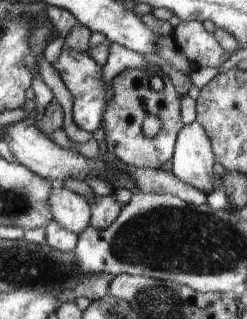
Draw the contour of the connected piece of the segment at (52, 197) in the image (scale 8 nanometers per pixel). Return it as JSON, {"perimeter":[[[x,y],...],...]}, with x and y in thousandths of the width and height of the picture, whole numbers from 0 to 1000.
{"perimeter":[[[215,577],[186,636],[219,693],[316,740],[364,708],[364,639],[328,611],[247,580]]]}

